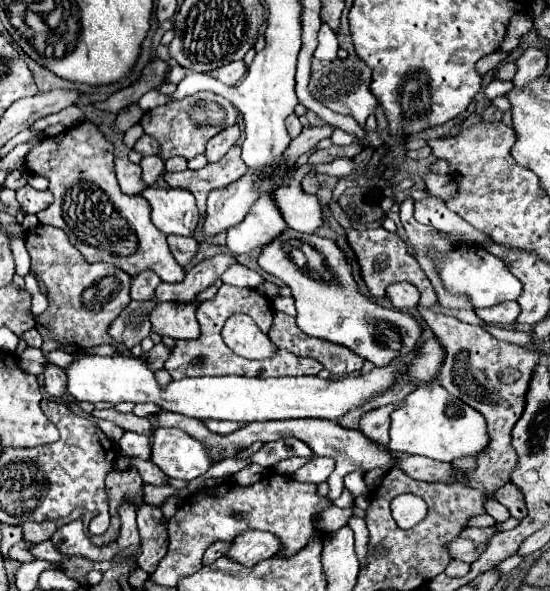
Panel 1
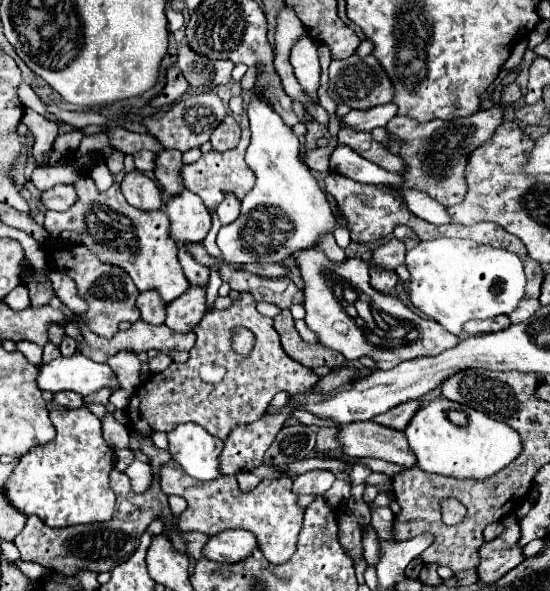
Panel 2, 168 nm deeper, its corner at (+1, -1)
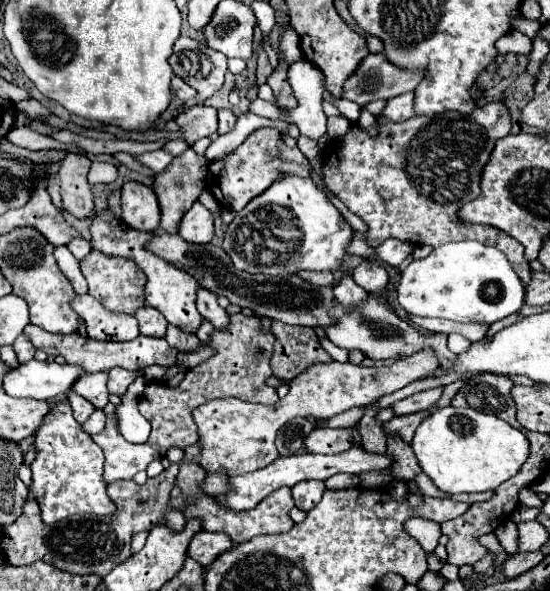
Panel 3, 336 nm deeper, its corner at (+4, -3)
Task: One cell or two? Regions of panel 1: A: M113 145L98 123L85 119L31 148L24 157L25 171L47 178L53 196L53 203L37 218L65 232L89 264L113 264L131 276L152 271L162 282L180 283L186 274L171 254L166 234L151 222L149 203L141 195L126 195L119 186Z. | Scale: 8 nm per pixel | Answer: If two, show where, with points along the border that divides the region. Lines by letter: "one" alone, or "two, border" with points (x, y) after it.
A: one

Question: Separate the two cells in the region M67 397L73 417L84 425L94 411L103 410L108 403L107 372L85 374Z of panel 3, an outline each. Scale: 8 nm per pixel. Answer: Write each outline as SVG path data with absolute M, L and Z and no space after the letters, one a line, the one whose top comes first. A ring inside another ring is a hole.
M107 372L85 374L76 382L73 391L80 397L87 399L95 410L103 410L103 407L108 403Z
M73 390L67 393L67 397L68 404L72 409L73 417L77 420L78 423L82 423L84 425L85 421L87 421L87 418L91 416L94 411L96 411L95 408L89 404L87 399L80 397Z

